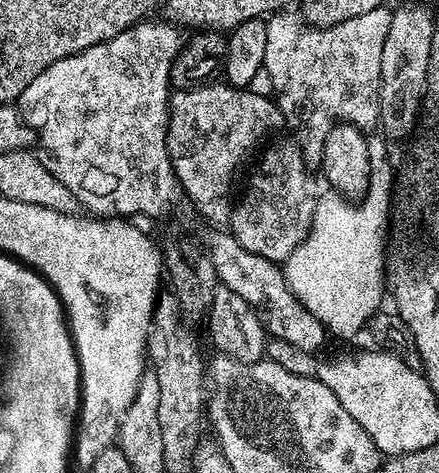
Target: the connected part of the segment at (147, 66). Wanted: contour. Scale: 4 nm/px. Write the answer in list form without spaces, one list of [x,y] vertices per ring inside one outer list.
[[[169,21],[150,22],[140,22],[100,45],[92,45],[56,61],[56,65],[48,65],[48,69],[24,89],[20,100],[23,108],[38,106],[38,160],[68,193],[72,193],[72,197],[76,197],[79,205],[98,217],[144,214],[158,221],[161,215],[172,214],[184,203],[184,192],[174,175],[166,144],[172,94],[170,74],[182,49],[184,35]]]

